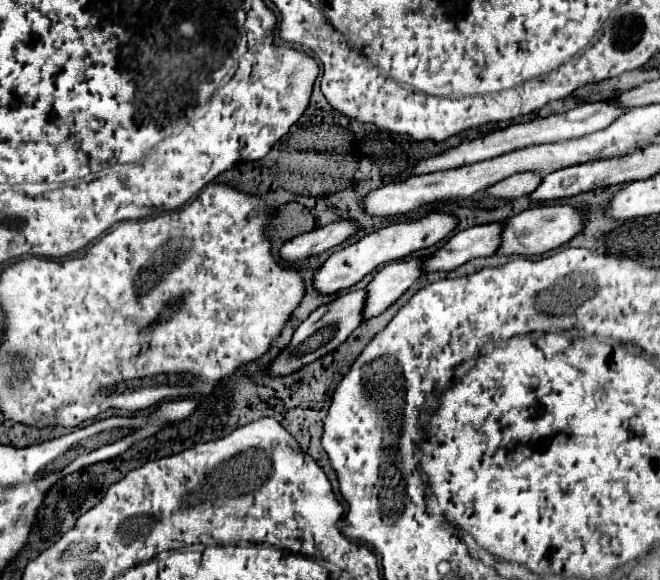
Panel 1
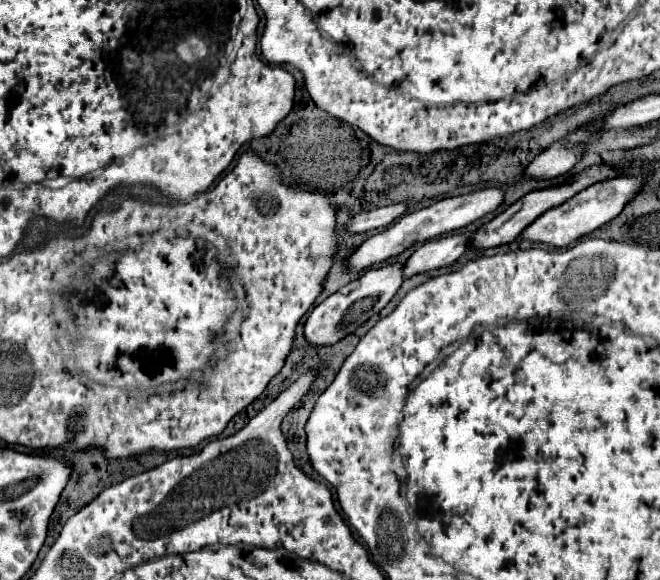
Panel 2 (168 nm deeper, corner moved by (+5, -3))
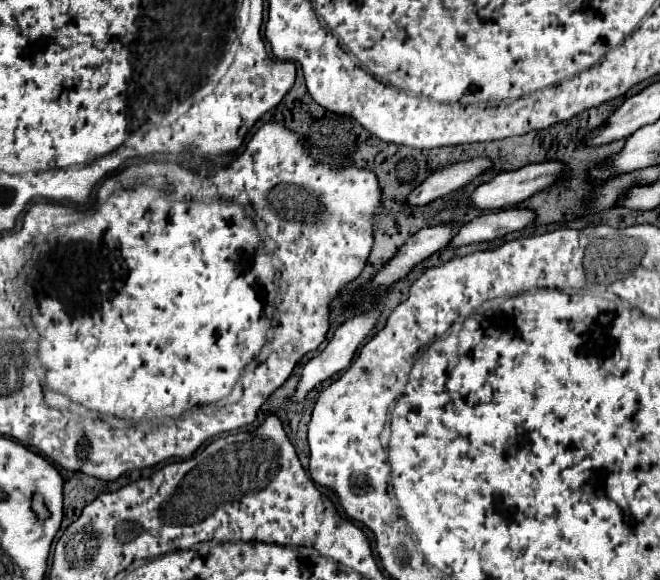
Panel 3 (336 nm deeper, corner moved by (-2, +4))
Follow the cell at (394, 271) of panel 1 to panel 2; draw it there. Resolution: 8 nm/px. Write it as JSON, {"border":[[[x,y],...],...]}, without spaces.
{"border":[[[464,231],[464,233],[446,235],[446,237],[440,237],[436,241],[424,243],[406,261],[404,279],[418,275],[418,273],[424,273],[424,271],[432,271],[432,269],[452,265],[460,255],[466,253],[466,249],[470,247],[468,245],[470,241],[472,241],[472,233]]]}

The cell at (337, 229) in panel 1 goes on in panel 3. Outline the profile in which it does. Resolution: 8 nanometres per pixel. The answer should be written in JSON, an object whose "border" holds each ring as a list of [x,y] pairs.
{"border":[[[475,158],[463,164],[447,166],[435,174],[431,174],[423,184],[419,184],[407,198],[407,206],[423,206],[429,204],[453,190],[459,190],[461,186],[469,184],[475,176],[483,174],[491,166],[489,158]]]}

